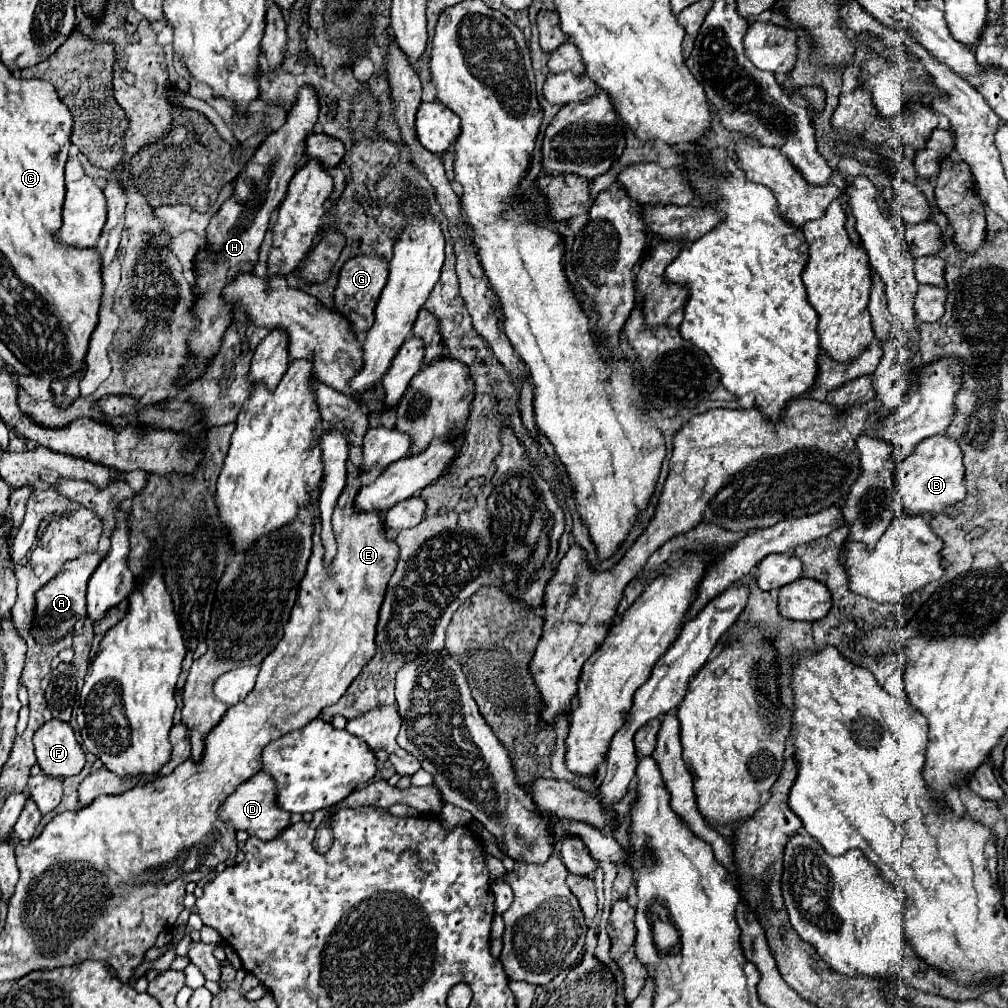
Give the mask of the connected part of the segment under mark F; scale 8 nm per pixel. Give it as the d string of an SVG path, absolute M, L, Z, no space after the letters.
M51 720L45 722L33 736L37 764L51 778L75 776L85 766L85 752L79 746L69 724Z

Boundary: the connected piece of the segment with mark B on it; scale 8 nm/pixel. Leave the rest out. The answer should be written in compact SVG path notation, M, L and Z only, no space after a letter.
M935 434L921 440L915 446L915 452L897 464L895 468L895 484L901 492L901 502L907 514L933 514L943 512L949 506L961 502L965 498L965 482L963 482L963 452L957 440L951 440L947 434Z

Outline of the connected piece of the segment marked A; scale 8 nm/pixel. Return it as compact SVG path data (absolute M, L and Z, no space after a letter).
M93 552L93 554L83 554L75 560L65 562L65 566L61 568L61 572L45 586L37 592L37 616L35 616L35 624L33 624L33 636L41 642L41 644L49 644L55 642L59 636L65 636L73 630L75 622L79 618L87 616L85 610L85 594L87 594L87 582L91 578L91 574L95 572L95 568L99 566L103 554Z

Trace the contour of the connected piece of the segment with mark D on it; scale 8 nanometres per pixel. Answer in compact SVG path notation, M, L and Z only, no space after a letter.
M259 772L245 784L241 784L237 792L227 798L227 802L219 810L219 816L233 822L237 830L245 830L249 836L257 836L261 840L273 840L273 836L279 836L279 832L283 832L283 828L291 824L291 814L283 812L283 808L275 804L275 780L271 780L271 776L267 776L265 772Z

